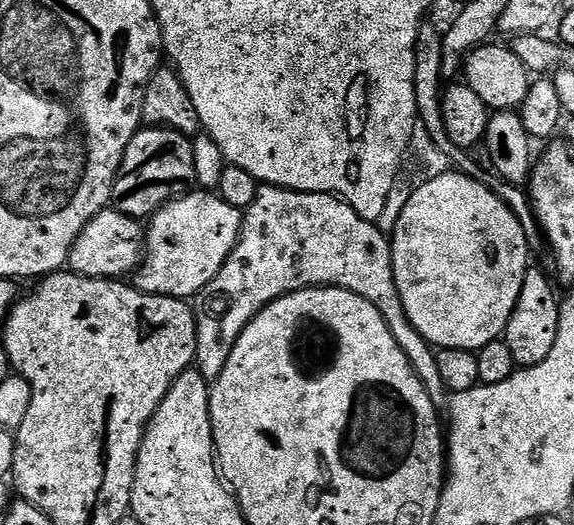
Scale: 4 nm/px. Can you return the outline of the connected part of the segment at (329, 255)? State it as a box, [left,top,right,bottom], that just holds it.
[193,184,449,408]

